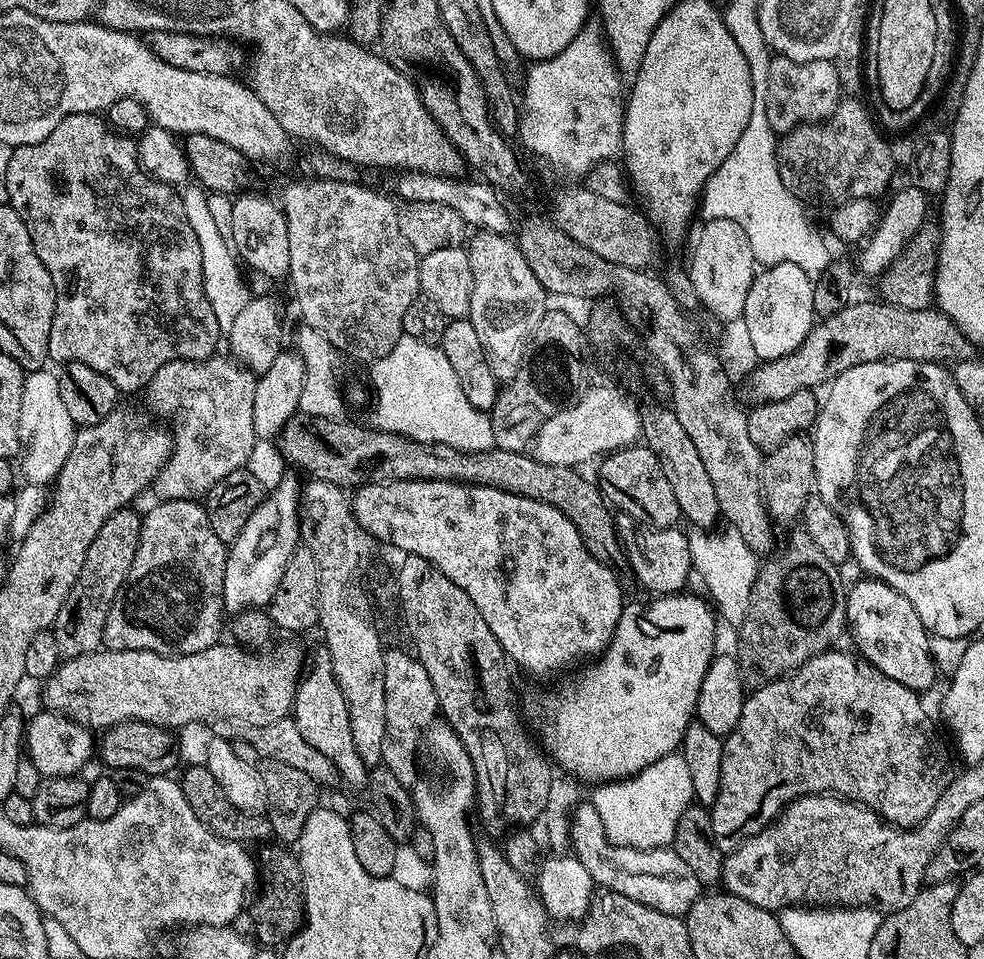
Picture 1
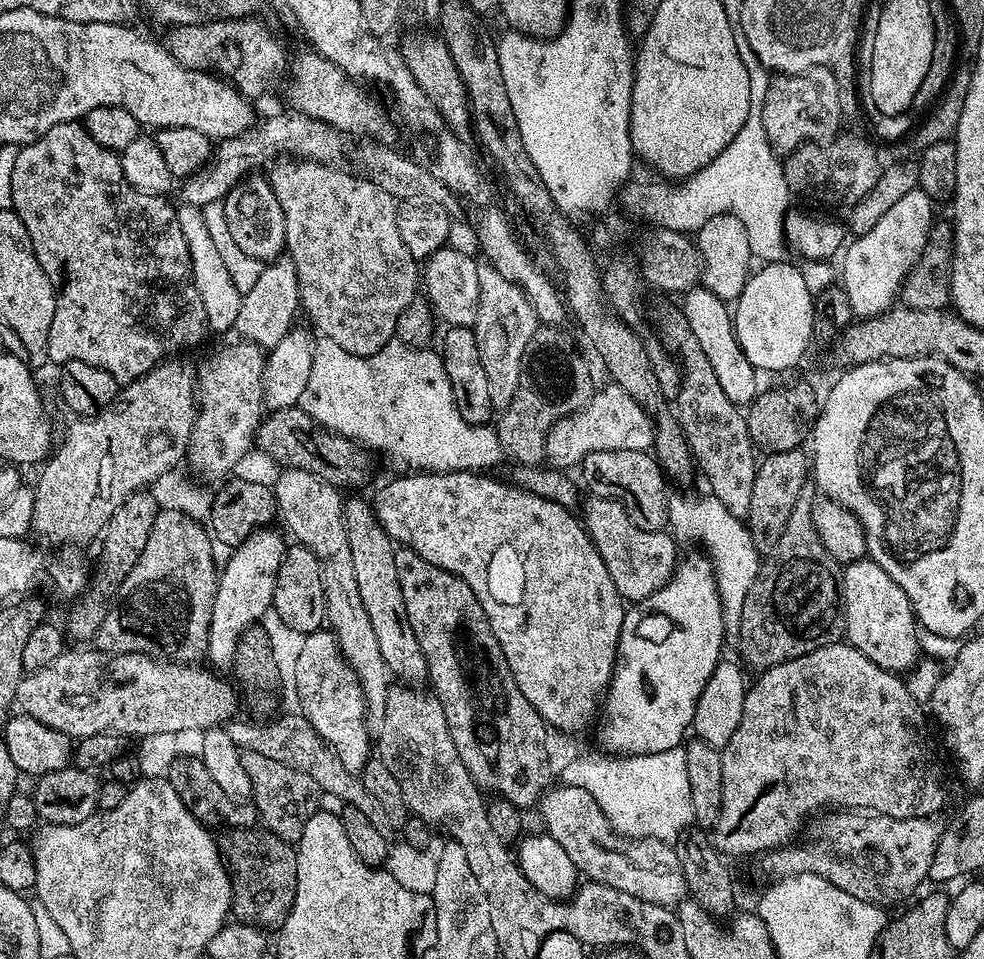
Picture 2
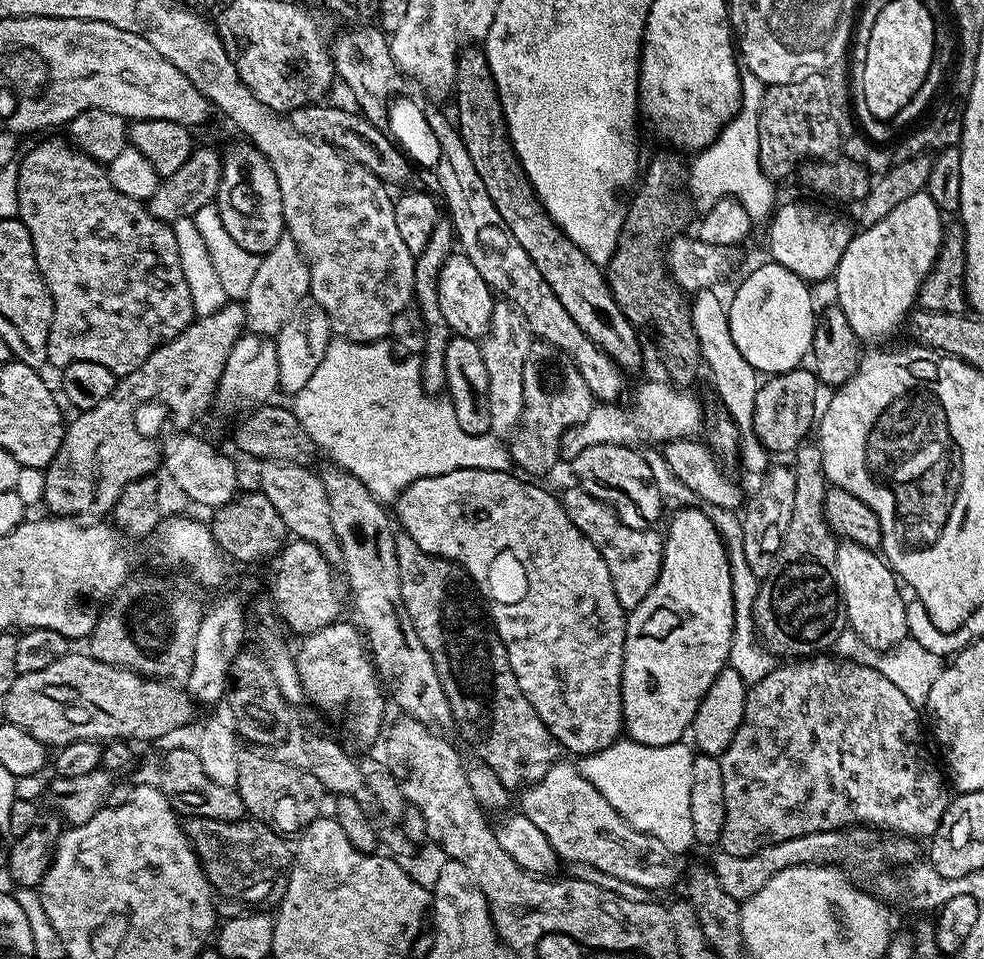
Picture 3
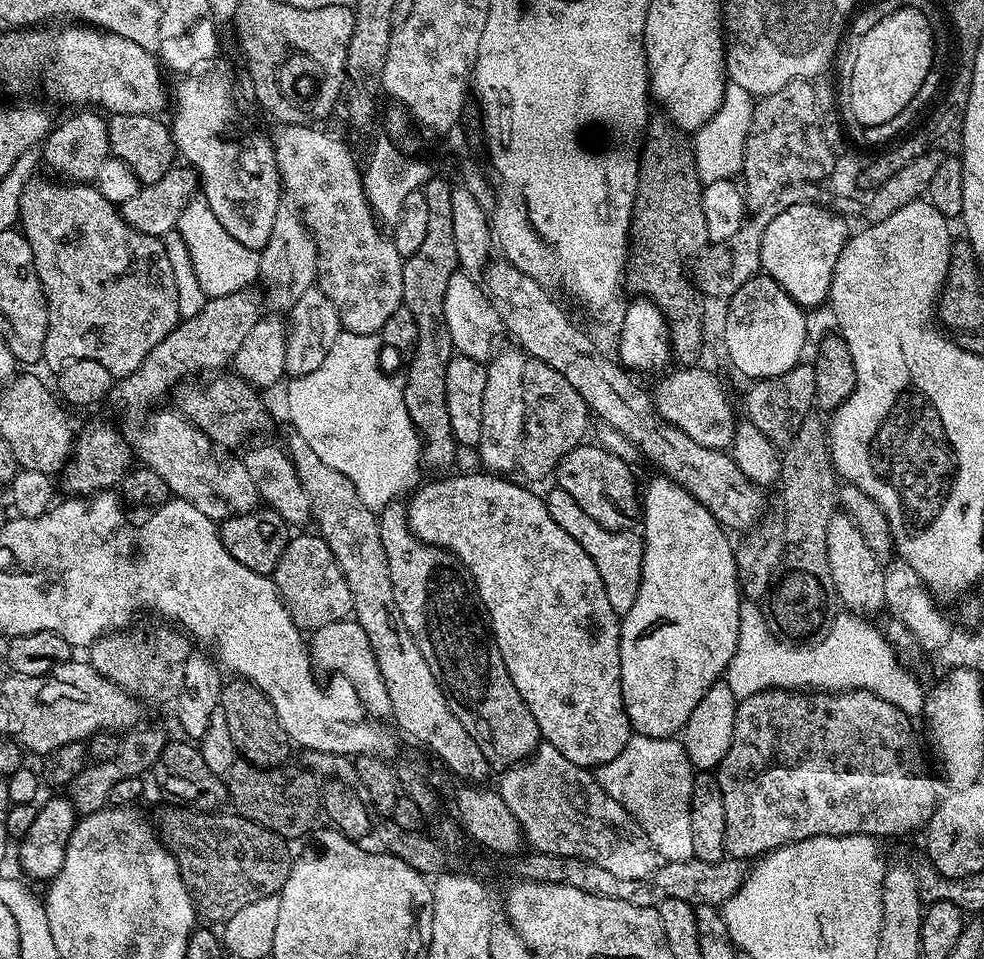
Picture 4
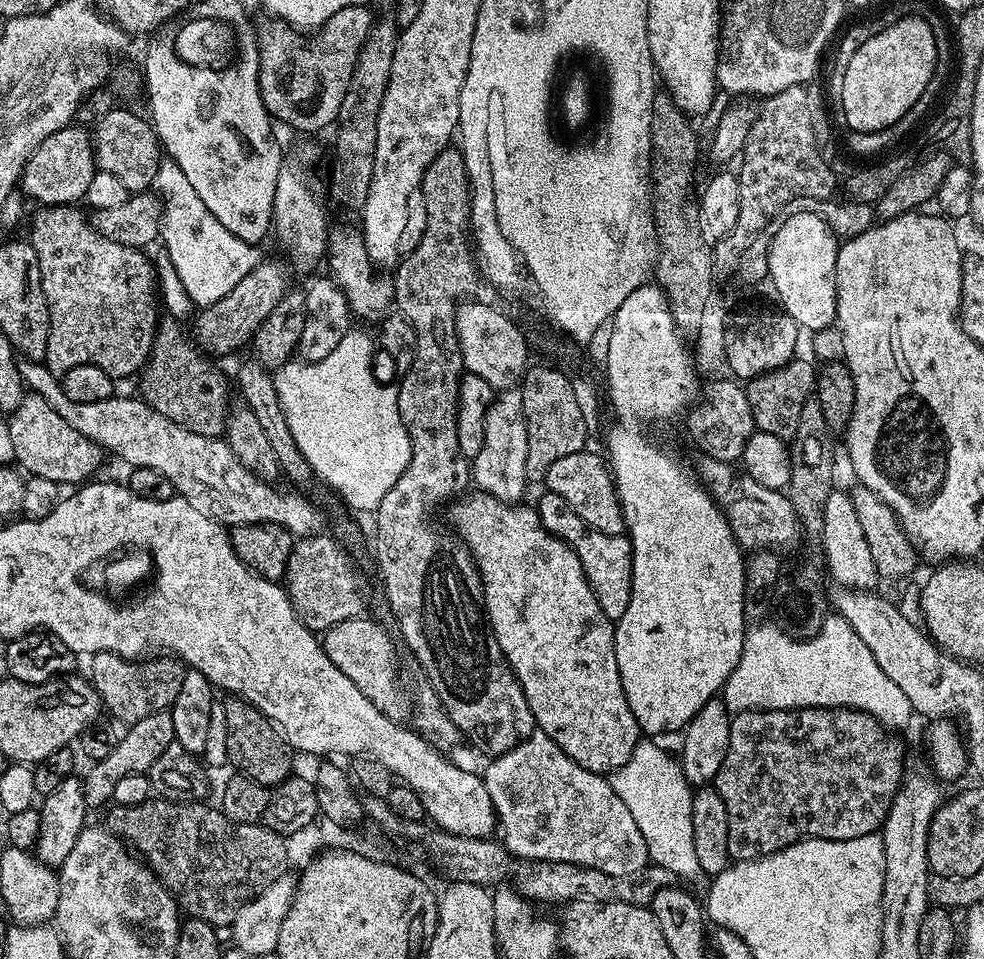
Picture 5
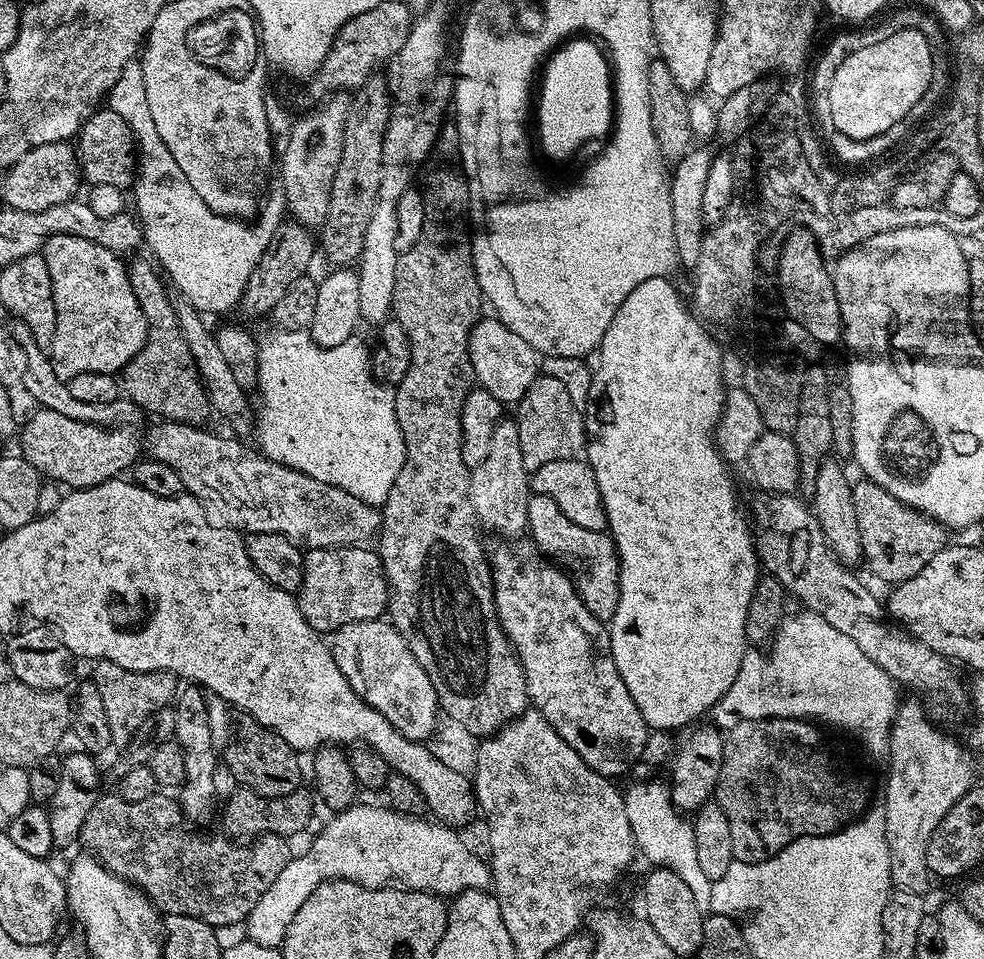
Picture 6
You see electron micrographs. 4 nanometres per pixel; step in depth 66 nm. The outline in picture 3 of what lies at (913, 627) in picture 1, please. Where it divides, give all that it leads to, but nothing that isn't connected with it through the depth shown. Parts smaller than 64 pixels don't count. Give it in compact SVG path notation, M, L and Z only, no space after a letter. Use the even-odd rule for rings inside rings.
M837 543L835 578L847 627L869 650L883 654L909 639L908 612L900 597L901 585L883 555L857 544Z

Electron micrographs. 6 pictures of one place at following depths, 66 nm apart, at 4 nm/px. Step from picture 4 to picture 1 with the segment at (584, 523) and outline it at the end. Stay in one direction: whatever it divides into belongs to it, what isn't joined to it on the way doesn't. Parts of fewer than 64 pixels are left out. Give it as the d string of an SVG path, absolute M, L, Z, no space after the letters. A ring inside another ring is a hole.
M623 514L617 515L615 517L614 523L616 525L616 535L619 536L620 538L620 546L622 549L623 559L626 561L626 564L628 560L629 566L632 567L633 574L636 575L637 582L640 583L641 586L644 587L646 591L652 592L648 594L676 594L676 593L679 593L681 589L683 589L680 587L682 587L683 584L687 582L688 575L692 576L694 572L692 562L691 562L690 546L688 545L687 535L685 535L683 531L680 533L678 530L679 527L676 527L676 526L673 526L670 528L645 528L643 524L637 524L634 517L626 516Z

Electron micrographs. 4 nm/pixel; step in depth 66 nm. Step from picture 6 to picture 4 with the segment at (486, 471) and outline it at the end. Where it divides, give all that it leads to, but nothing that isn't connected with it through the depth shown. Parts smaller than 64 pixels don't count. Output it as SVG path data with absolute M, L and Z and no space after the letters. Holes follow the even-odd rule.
M517 347L497 351L487 367L485 397L482 398L482 433L476 447L479 463L492 474L508 474L519 465L524 434L525 418L525 366L527 357Z

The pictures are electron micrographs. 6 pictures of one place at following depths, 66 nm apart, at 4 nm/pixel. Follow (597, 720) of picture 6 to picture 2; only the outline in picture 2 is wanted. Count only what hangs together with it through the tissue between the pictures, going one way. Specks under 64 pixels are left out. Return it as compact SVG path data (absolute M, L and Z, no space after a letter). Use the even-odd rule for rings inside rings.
M476 470L467 472L422 472L404 474L397 480L392 480L374 499L374 509L377 520L384 527L386 534L397 545L413 548L426 562L438 566L455 576L461 576L474 590L490 626L494 630L494 638L498 638L498 646L502 646L502 654L506 654L506 662L510 666L510 674L514 674L514 682L518 682L518 690L526 694L526 702L538 710L538 714L548 723L549 728L560 732L584 732L593 724L598 716L598 709L602 704L602 697L608 690L612 680L612 670L616 665L616 651L620 641L620 631L626 611L625 601L621 600L614 582L610 578L610 570L606 570L606 562L598 554L594 542L588 536L583 523L576 520L558 502L550 502L538 494L530 494L524 488L518 488L511 482L503 484L495 480L492 474L481 474Z

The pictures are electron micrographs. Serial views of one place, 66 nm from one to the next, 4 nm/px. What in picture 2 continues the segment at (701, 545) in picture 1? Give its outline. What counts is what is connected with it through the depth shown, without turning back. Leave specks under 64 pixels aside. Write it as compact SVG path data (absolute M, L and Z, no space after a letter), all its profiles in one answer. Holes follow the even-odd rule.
M684 490L671 491L667 498L667 516L671 533L677 541L704 542L712 568L716 572L716 585L719 588L719 600L723 608L723 624L727 635L735 635L732 629L732 616L741 624L742 605L746 602L751 586L757 580L762 563L761 555L753 544L750 531L741 517L732 515L730 510L718 501L716 496L705 494L700 498L686 494Z

